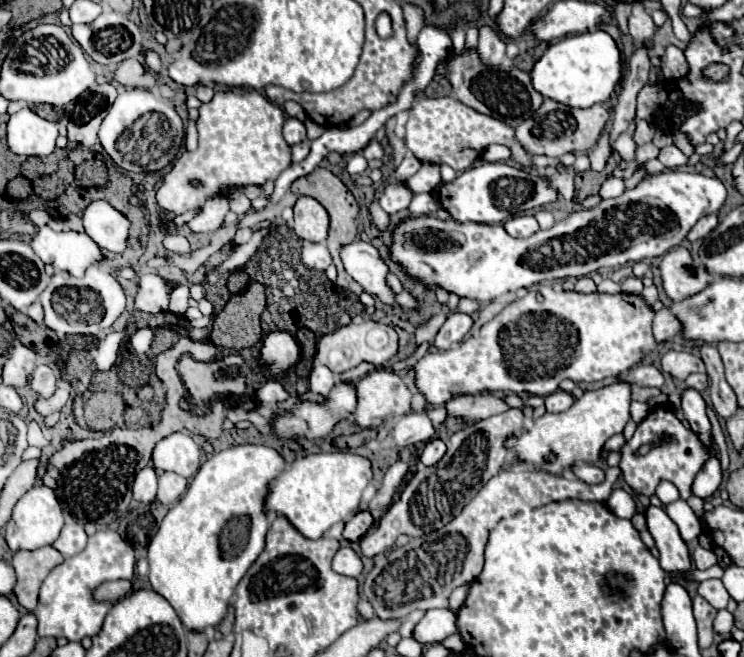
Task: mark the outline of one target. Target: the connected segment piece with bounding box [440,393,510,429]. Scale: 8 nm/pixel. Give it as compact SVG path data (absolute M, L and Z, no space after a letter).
M474 393L474 395L458 395L446 403L448 409L448 423L440 429L448 429L454 425L454 419L462 417L468 421L486 419L492 415L498 415L502 411L508 411L510 407L506 401L494 393Z

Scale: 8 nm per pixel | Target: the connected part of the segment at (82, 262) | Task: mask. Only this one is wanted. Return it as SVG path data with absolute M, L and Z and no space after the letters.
M48 225L38 229L36 237L32 239L32 249L44 263L52 265L54 269L68 271L74 277L82 277L88 265L102 259L100 247L86 233L56 233Z

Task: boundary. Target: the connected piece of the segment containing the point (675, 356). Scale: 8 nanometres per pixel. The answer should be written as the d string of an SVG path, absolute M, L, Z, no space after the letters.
M668 351L662 357L662 371L680 381L684 381L692 373L706 373L702 359L688 351Z

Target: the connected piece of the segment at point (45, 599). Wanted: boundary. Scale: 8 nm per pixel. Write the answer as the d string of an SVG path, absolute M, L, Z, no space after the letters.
M102 529L96 531L94 535L88 537L88 545L82 553L64 559L58 567L50 571L50 575L44 579L40 587L40 597L38 597L38 607L34 611L38 619L38 637L66 637L68 641L82 641L84 637L94 637L102 629L104 617L114 605L112 601L96 601L94 591L100 587L104 581L116 581L116 579L132 579L134 577L134 567L136 567L136 555L132 545L116 531L112 529Z

